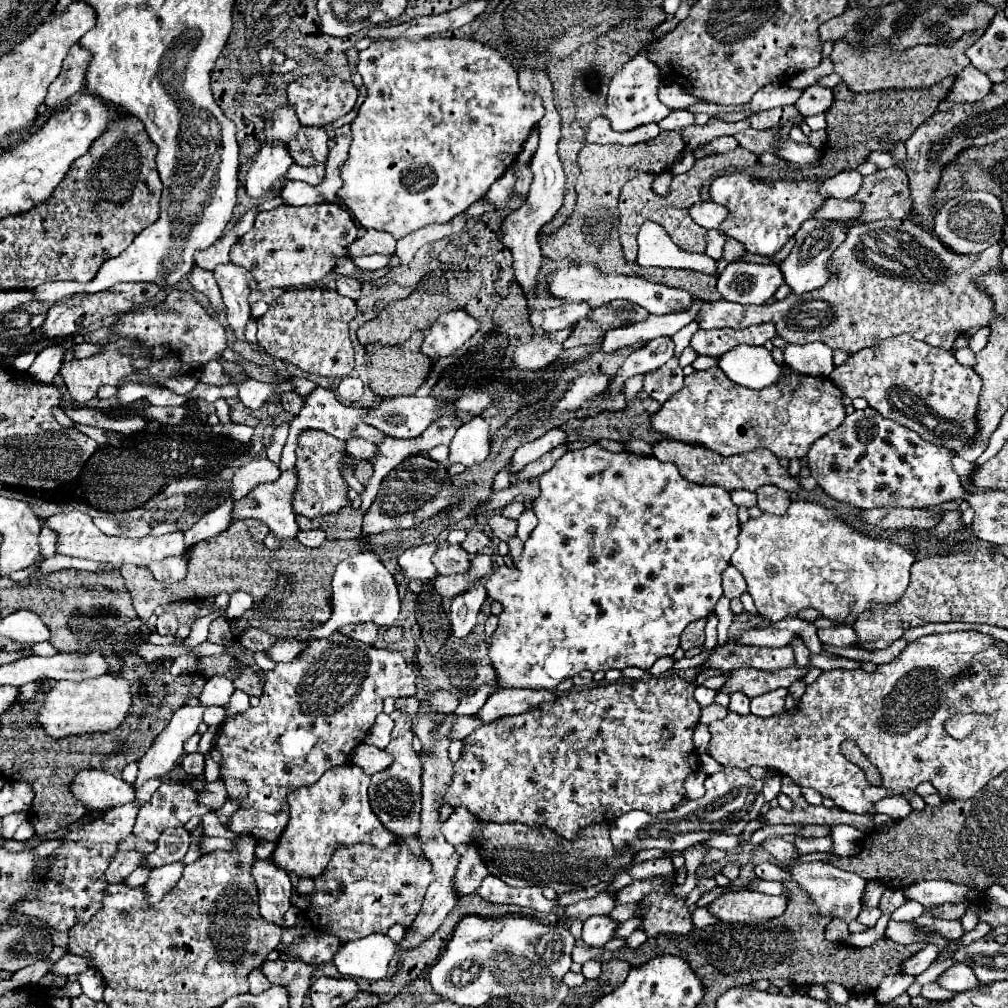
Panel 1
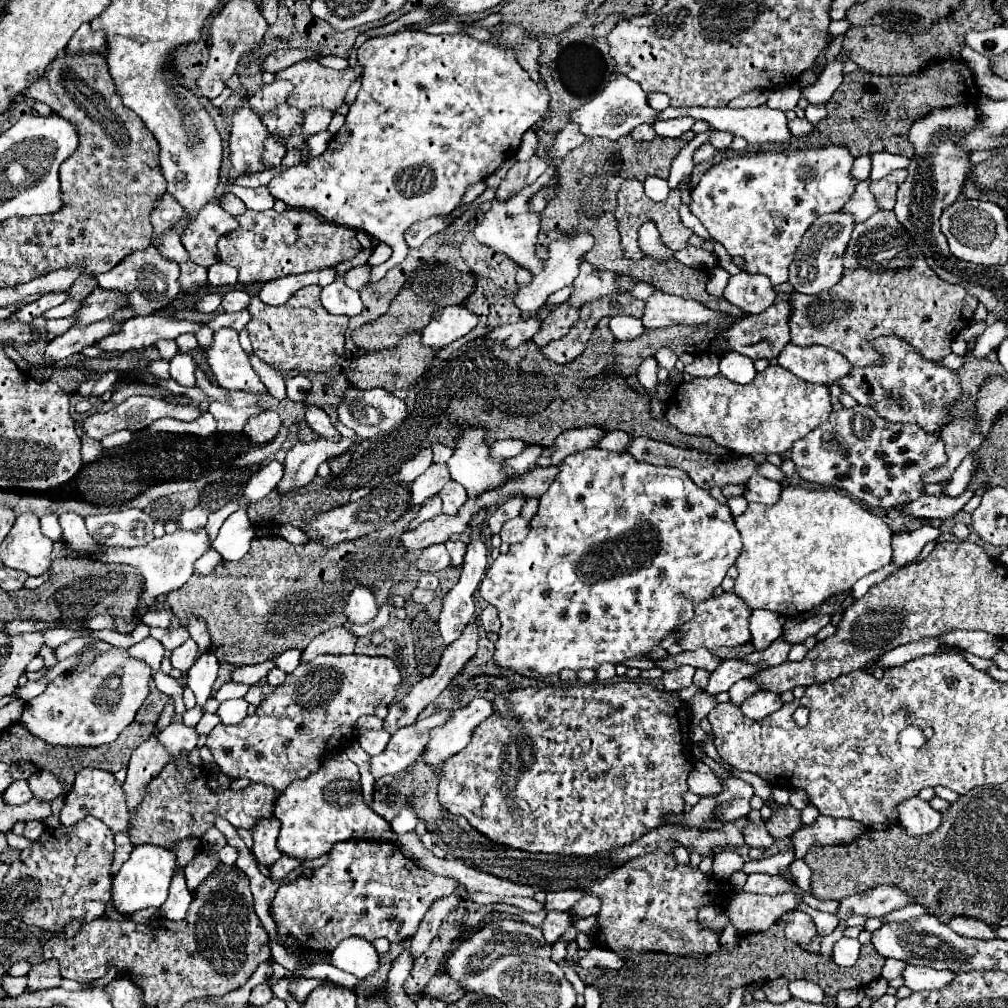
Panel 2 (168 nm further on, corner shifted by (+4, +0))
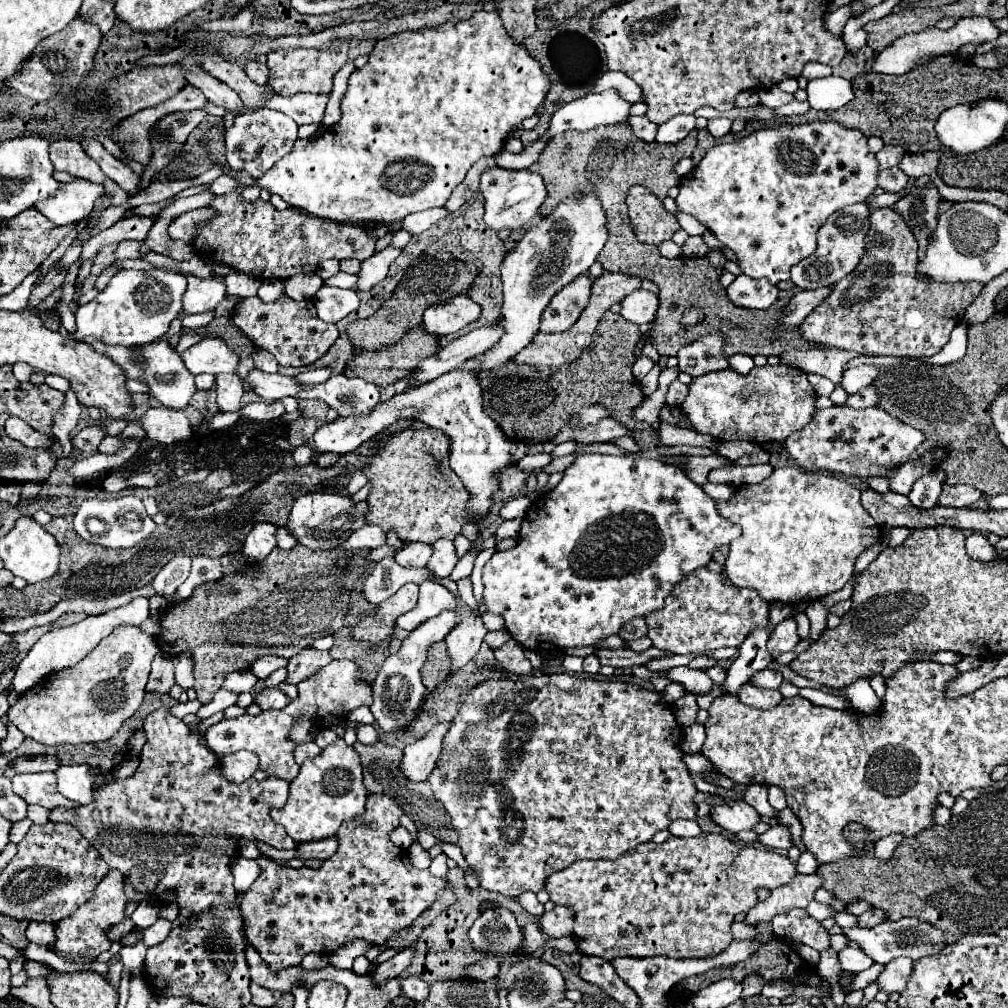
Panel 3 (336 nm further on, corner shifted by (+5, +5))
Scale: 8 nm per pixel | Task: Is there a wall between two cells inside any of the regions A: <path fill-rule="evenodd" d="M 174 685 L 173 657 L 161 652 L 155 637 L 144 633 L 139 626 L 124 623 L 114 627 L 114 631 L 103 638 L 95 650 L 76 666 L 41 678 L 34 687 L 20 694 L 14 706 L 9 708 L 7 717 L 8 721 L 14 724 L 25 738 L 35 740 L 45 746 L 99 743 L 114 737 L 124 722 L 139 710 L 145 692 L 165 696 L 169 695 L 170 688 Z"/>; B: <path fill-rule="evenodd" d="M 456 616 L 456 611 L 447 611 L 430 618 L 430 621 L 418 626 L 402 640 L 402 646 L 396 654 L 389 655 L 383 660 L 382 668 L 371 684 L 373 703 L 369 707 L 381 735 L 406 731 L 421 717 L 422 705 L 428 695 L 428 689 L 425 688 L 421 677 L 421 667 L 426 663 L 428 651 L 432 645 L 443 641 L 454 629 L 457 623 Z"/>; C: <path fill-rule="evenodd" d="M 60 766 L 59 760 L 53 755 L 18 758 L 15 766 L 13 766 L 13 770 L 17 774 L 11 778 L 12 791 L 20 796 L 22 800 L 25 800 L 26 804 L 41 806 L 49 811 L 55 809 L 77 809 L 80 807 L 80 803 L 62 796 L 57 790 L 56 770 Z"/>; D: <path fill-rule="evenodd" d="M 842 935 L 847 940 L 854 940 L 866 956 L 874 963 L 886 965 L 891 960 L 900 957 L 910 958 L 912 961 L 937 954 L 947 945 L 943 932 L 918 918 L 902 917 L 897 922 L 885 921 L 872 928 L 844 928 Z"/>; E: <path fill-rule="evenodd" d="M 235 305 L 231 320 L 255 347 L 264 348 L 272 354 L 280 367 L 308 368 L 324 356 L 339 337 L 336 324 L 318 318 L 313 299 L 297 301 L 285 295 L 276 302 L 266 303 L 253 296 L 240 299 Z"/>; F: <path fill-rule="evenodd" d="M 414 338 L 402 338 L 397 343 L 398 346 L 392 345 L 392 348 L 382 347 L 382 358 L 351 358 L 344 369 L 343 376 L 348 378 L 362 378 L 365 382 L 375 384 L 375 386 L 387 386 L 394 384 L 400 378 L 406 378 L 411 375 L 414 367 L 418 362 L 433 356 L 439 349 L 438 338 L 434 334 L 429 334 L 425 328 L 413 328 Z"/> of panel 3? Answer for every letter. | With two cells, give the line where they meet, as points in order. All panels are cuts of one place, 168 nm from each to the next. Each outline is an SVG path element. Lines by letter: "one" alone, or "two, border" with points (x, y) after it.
A: two, border (160, 650), (151, 662), (144, 686), (145, 691)
B: one
C: two, border (17, 773), (33, 771), (51, 771), (55, 773)
D: one
E: one
F: one

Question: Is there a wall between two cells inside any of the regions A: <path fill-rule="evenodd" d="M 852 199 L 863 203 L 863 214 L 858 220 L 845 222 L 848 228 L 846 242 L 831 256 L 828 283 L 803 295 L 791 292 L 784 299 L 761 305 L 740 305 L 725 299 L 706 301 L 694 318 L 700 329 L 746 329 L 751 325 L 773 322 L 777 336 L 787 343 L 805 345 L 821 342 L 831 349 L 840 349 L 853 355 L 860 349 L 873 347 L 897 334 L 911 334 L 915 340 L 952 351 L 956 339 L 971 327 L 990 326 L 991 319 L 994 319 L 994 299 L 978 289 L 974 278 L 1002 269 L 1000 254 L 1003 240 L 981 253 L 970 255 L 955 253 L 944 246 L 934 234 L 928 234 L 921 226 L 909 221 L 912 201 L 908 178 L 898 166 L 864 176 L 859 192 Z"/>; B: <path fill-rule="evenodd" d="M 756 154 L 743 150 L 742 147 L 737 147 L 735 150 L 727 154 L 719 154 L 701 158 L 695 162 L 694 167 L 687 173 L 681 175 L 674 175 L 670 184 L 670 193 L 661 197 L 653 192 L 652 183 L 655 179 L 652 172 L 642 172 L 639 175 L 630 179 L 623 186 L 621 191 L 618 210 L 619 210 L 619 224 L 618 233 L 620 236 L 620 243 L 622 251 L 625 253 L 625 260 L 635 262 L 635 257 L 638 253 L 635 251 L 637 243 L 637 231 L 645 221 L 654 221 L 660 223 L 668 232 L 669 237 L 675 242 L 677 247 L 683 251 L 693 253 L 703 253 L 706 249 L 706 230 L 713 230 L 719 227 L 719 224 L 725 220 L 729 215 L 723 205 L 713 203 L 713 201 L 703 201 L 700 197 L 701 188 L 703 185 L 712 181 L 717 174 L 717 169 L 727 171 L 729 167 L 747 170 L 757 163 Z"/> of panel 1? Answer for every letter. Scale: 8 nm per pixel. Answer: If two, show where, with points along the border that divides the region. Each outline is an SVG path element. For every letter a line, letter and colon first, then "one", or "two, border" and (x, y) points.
A: two, border (907, 218), (880, 218), (868, 222), (854, 223), (848, 228)
B: two, border (701, 201), (696, 202), (689, 209), (689, 214), (698, 224), (706, 229)

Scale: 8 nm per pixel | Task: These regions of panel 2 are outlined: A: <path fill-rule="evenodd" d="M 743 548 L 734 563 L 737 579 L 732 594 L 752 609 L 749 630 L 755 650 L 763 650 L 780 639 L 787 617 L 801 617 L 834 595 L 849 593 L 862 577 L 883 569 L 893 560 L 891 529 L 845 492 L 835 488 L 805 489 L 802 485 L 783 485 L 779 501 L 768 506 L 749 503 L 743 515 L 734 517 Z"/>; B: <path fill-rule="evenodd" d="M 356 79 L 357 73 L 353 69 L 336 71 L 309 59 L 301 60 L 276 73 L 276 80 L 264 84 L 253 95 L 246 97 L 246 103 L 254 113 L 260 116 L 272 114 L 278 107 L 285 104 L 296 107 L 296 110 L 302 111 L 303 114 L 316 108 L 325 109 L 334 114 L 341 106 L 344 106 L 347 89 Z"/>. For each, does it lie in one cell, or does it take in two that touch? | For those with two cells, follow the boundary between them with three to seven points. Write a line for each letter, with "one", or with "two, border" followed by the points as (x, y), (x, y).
A: two, border (752, 610), (755, 608), (772, 610), (786, 617)
B: two, border (276, 80), (286, 79), (293, 86), (287, 98), (287, 103)

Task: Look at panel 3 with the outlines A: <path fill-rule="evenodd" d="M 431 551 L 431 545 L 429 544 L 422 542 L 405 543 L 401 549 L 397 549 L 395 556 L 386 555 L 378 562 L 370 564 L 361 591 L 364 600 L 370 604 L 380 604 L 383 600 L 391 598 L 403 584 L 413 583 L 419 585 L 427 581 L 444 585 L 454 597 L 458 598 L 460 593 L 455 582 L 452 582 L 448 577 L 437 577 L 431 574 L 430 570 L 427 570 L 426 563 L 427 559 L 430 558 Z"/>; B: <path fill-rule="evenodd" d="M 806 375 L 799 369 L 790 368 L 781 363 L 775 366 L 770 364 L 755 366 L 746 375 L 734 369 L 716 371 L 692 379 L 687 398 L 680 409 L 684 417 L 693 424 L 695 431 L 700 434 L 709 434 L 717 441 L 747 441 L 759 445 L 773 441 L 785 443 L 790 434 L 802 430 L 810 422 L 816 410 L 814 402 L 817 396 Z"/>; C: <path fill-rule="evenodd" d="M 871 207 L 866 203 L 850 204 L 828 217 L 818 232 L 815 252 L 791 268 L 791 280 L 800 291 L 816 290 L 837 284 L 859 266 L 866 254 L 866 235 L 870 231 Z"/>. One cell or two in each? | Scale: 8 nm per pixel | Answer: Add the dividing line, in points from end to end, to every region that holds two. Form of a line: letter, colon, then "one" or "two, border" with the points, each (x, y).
A: two, border (393, 556), (404, 567), (425, 567)
B: one
C: one

